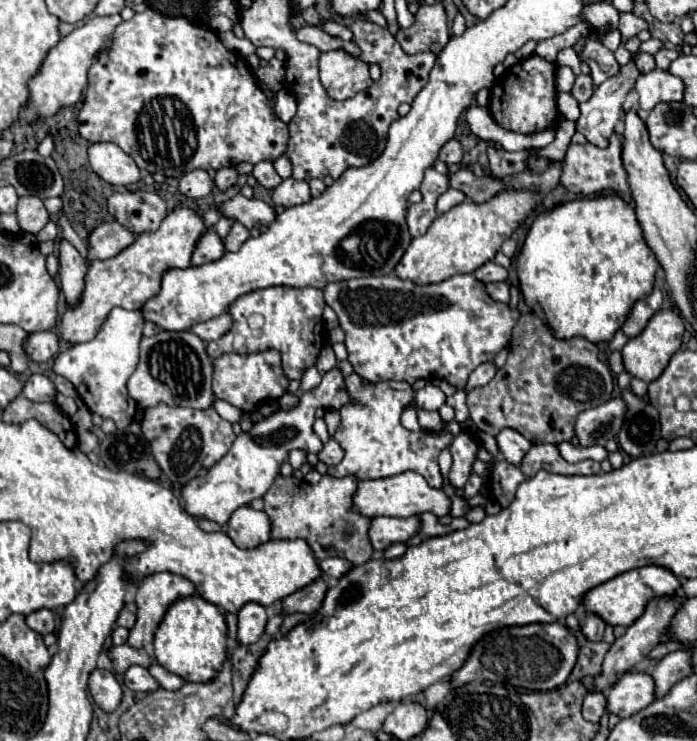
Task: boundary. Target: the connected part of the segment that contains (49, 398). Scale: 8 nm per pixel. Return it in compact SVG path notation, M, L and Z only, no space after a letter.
M33 374L23 384L23 390L21 390L21 396L25 396L31 402L53 402L55 394L57 394L57 390L55 390L53 382L43 374Z

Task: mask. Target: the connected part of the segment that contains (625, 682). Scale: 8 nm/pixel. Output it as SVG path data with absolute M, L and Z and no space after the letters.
M625 672L607 692L607 712L629 718L655 700L653 678L645 672Z

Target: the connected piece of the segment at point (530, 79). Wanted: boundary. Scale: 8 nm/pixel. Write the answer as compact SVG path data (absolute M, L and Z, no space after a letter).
M529 56L527 60L519 60L515 66L503 72L491 88L491 102L489 110L495 118L495 122L513 132L521 134L533 134L541 132L545 128L555 126L557 122L557 106L555 106L555 64L539 58Z

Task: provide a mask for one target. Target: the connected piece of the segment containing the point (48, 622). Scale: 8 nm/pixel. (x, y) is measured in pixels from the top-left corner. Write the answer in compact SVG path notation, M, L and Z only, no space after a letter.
M47 608L37 610L37 612L29 614L29 616L25 616L25 622L27 622L27 626L31 630L35 630L41 636L55 632L55 614L51 610L47 610Z

